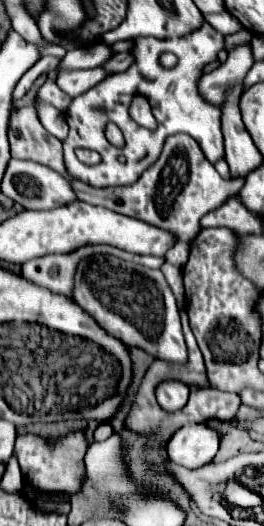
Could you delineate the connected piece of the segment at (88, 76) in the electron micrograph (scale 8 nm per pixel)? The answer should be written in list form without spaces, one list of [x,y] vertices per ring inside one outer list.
[[[94,68],[94,70],[76,70],[76,72],[60,72],[56,84],[68,92],[72,98],[88,92],[92,86],[100,84],[100,80],[108,78],[110,72],[104,68]]]

